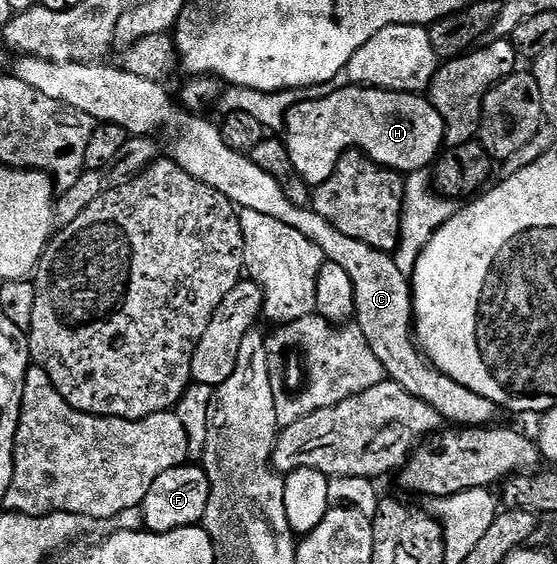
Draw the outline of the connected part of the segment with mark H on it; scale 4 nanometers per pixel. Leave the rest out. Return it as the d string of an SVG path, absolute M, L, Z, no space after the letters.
M349 84L346 87L346 90L337 90L334 94L325 94L322 98L313 98L310 102L305 102L305 100L298 101L297 105L291 106L289 113L285 115L283 123L285 147L289 149L291 164L295 164L295 172L299 172L299 176L303 176L303 180L310 188L316 188L319 184L323 184L323 180L327 180L327 176L331 176L331 172L335 172L335 164L339 160L339 156L343 156L345 150L361 150L368 158L378 162L380 166L386 166L388 170L396 170L398 172L423 170L432 167L436 163L443 147L446 145L445 125L443 124L443 118L439 116L439 112L433 107L433 103L429 101L428 97L422 96L420 93L400 94L394 90L366 88L356 84Z

